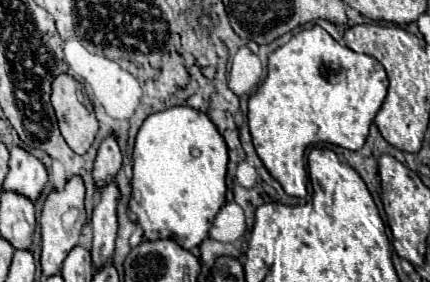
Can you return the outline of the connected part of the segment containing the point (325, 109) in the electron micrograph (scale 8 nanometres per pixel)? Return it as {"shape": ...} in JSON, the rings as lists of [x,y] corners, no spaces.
{"shape":[[[318,24],[304,28],[294,34],[290,42],[276,48],[270,54],[268,76],[264,84],[248,100],[248,128],[256,148],[256,154],[264,162],[266,170],[282,184],[288,196],[304,198],[308,194],[308,172],[304,168],[304,150],[310,144],[330,142],[348,150],[360,150],[366,142],[368,128],[374,122],[386,98],[388,78],[384,66],[366,54],[358,54],[342,44],[338,44],[324,28]]]}

